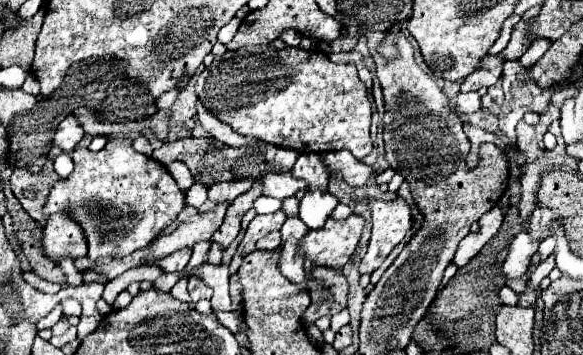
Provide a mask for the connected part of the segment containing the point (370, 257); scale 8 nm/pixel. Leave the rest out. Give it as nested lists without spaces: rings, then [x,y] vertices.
[[[399,197],[389,203],[369,201],[369,209],[373,231],[369,249],[359,263],[359,273],[373,273],[411,229],[411,209]]]

